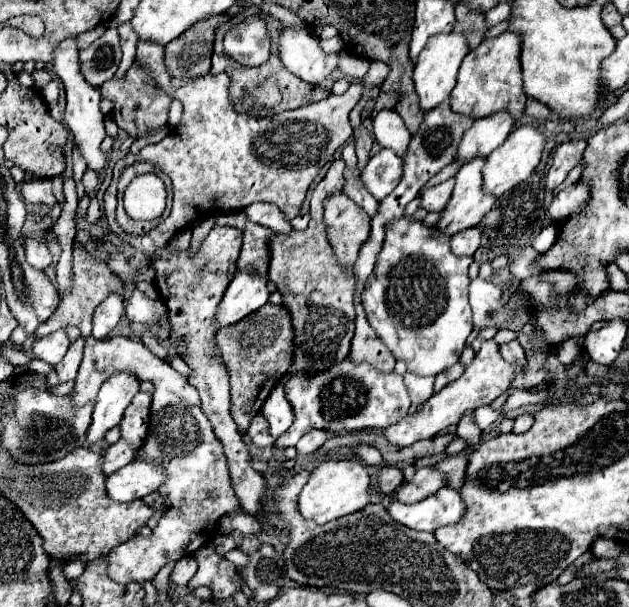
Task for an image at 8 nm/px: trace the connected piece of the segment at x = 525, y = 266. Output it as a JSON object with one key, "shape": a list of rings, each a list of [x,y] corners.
{"shape":[[[528,246],[528,248],[522,250],[522,254],[520,254],[518,258],[514,258],[514,260],[510,262],[510,274],[514,276],[516,282],[522,282],[524,278],[534,276],[534,274],[544,274],[542,270],[538,270],[538,268],[532,264],[536,256],[538,256],[536,250]]]}

